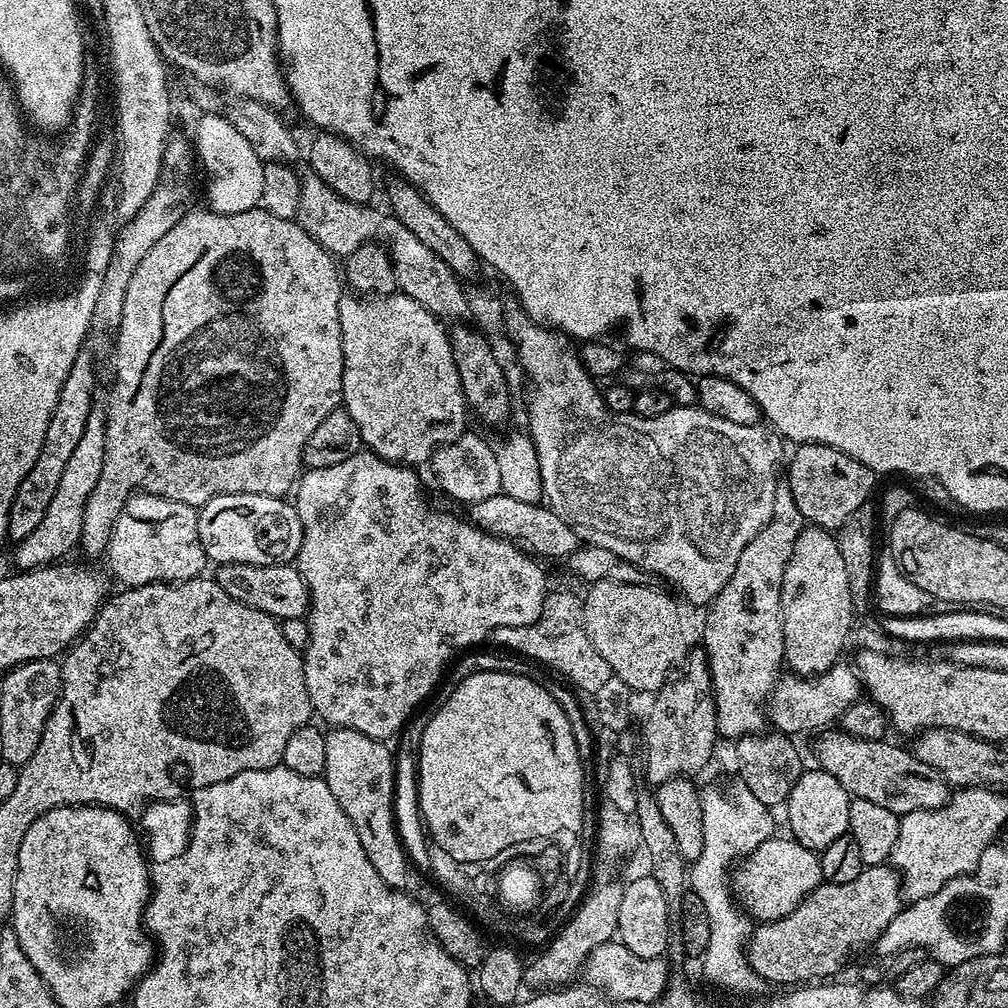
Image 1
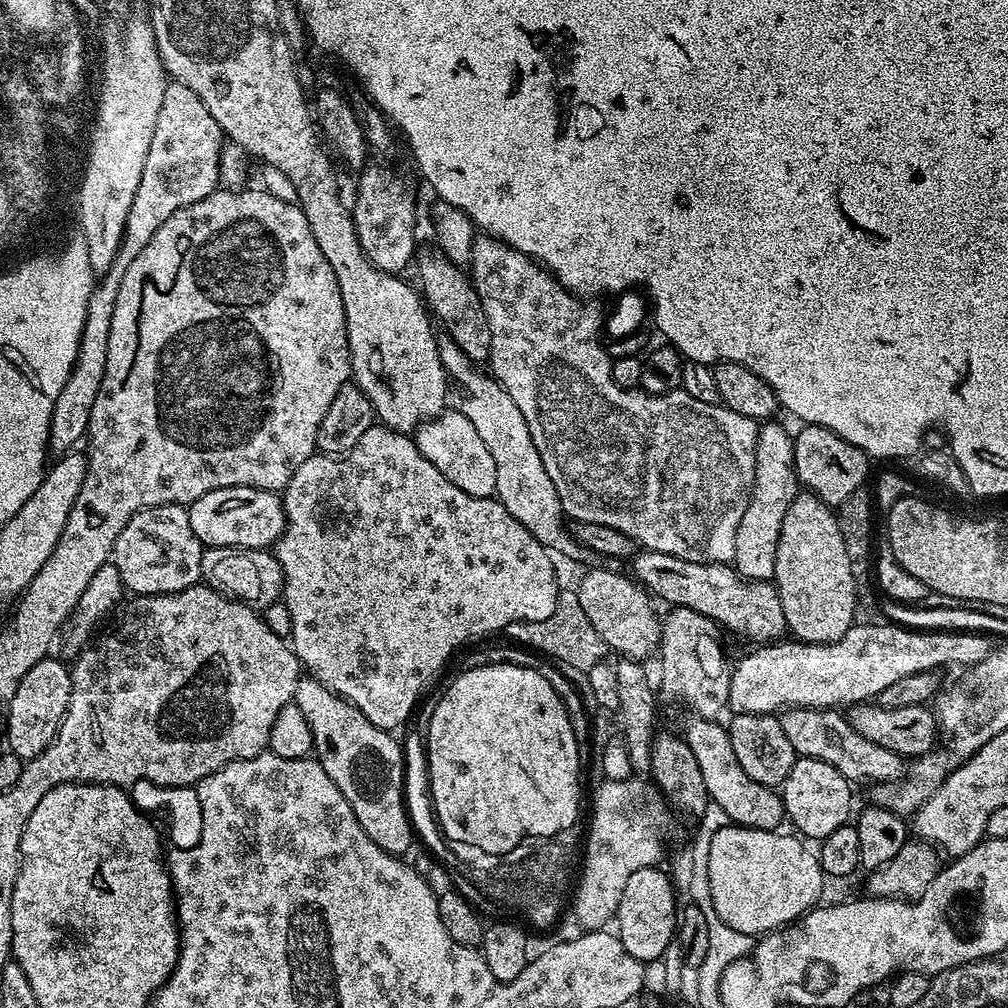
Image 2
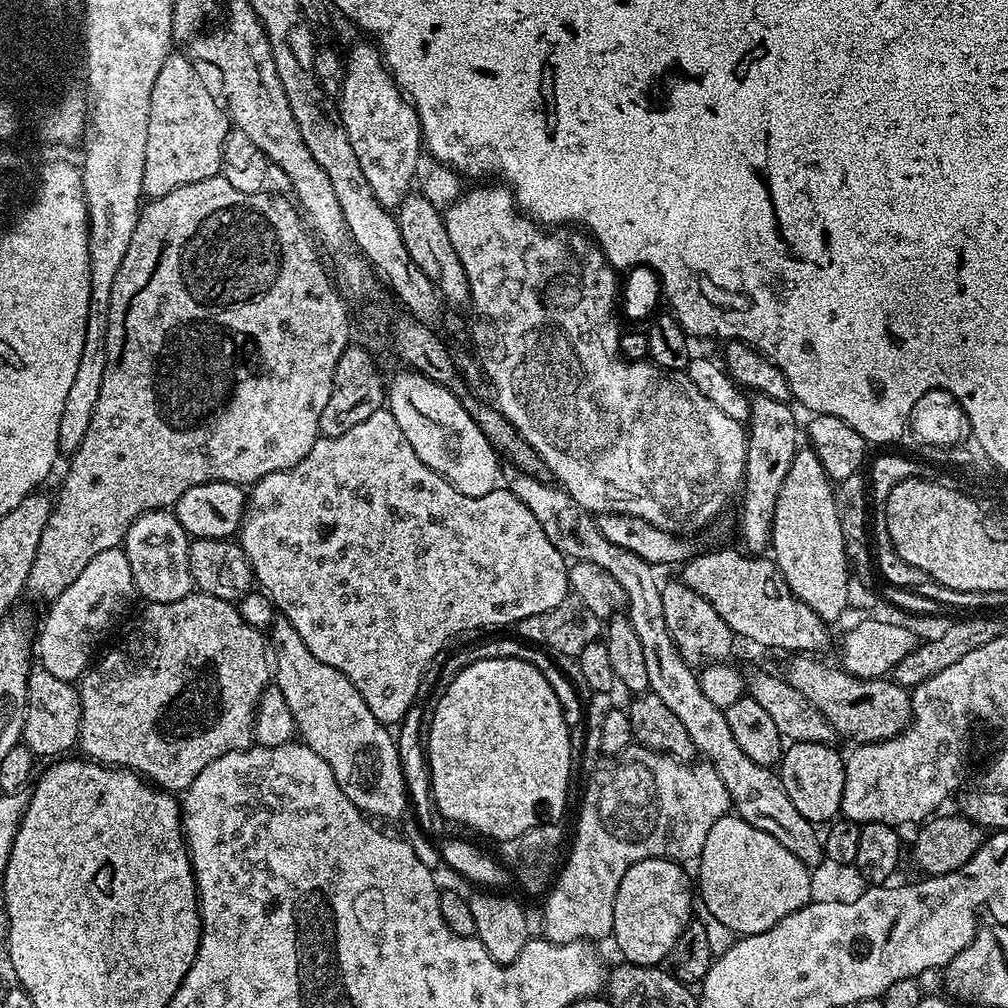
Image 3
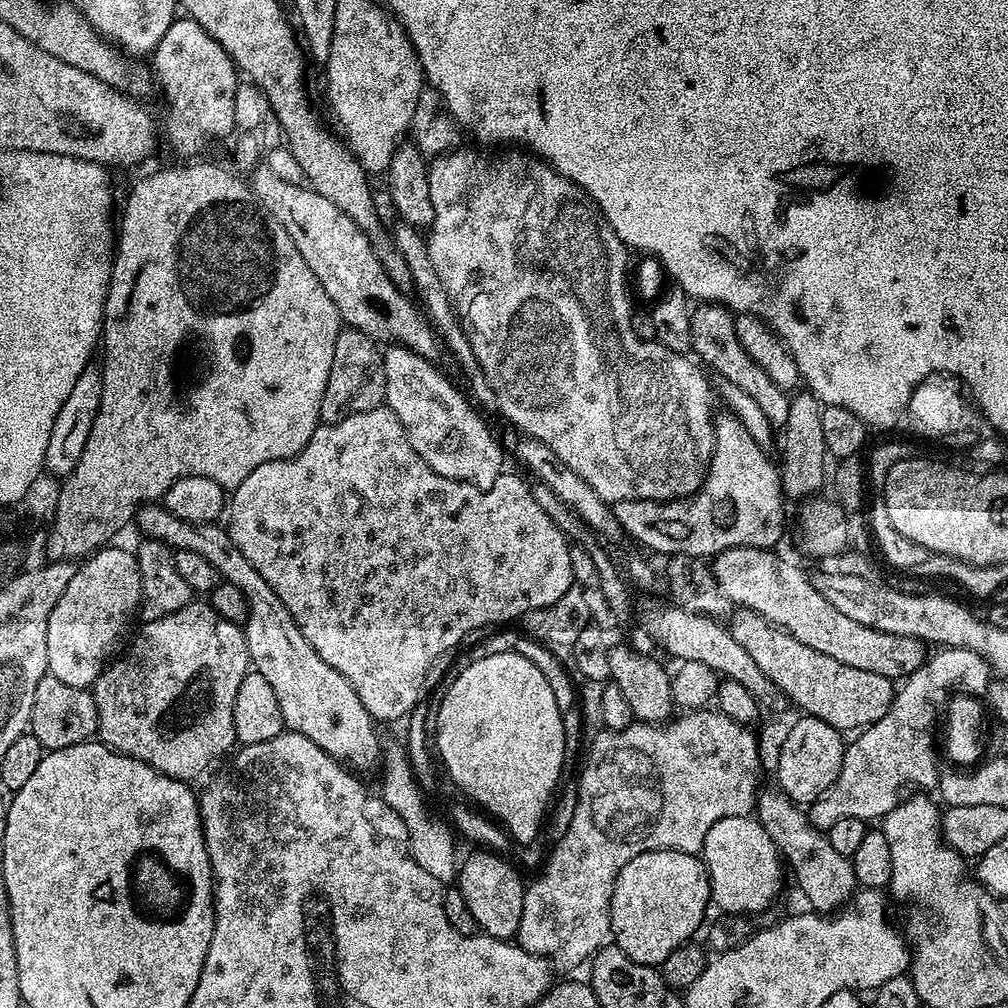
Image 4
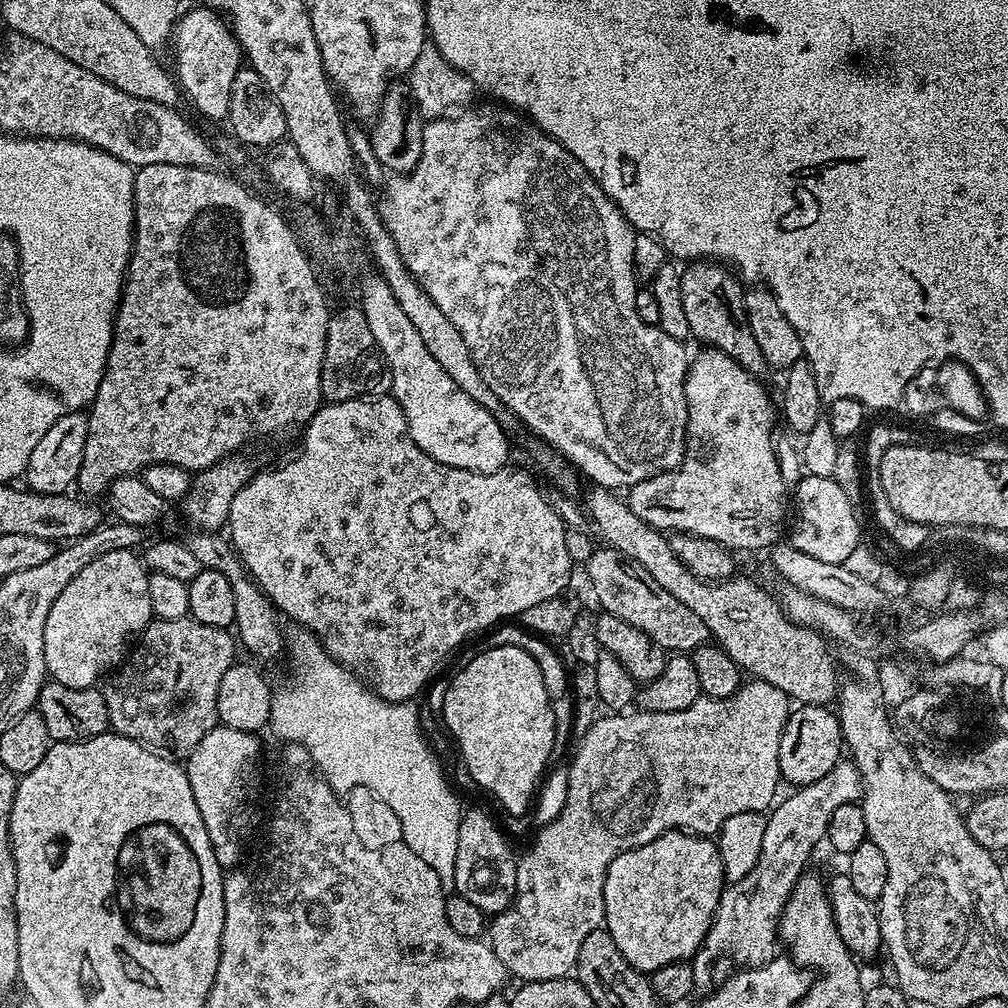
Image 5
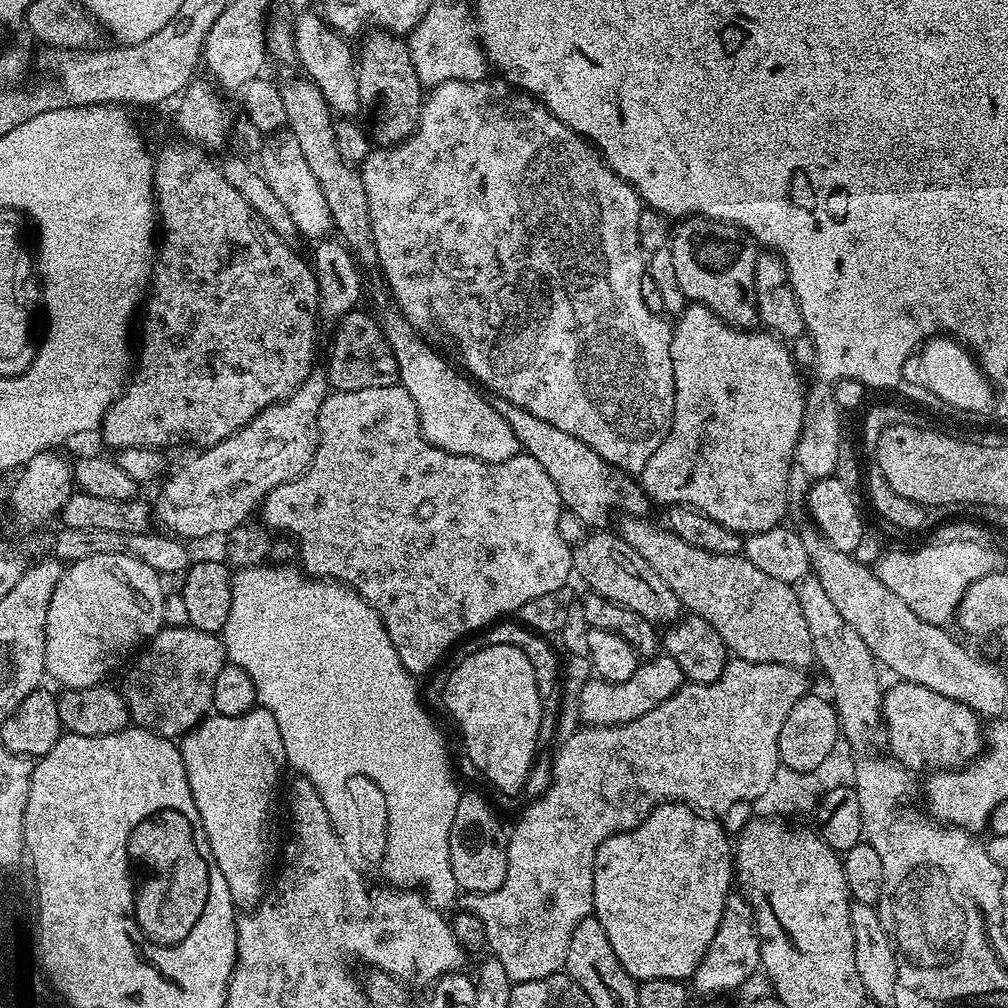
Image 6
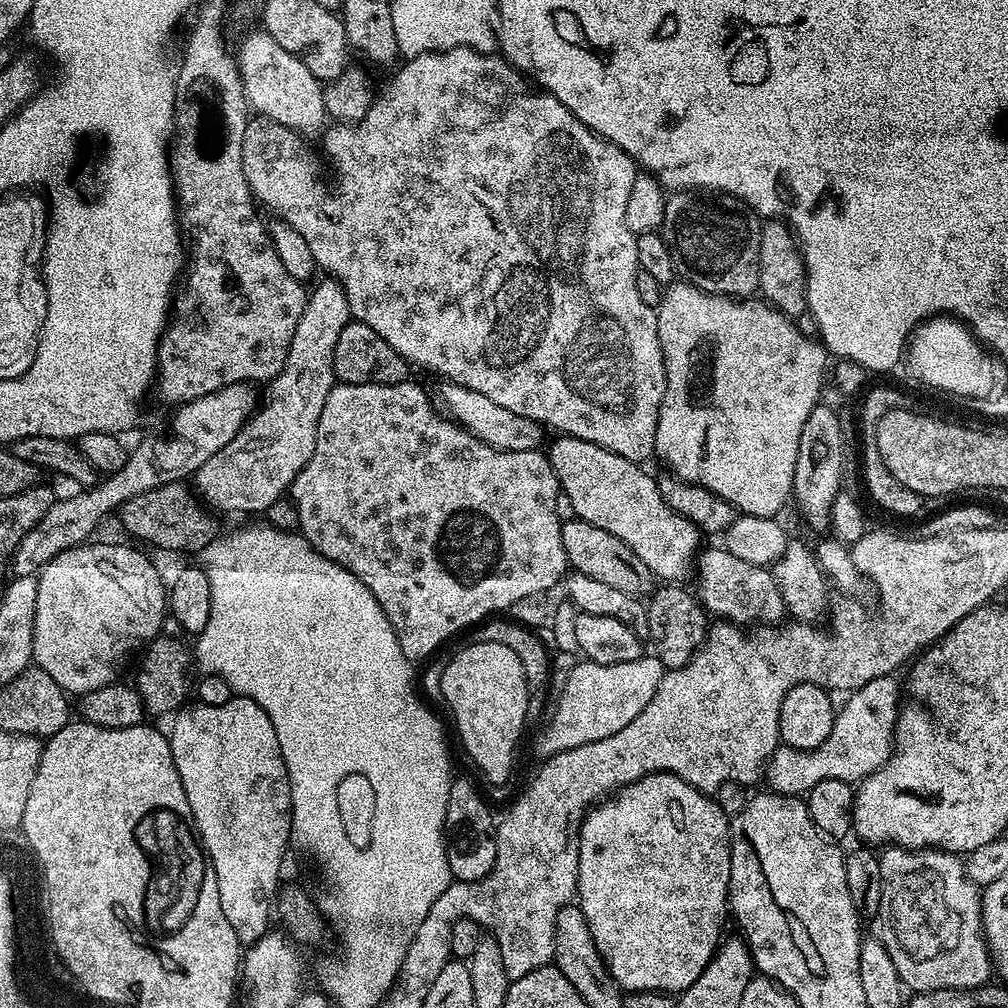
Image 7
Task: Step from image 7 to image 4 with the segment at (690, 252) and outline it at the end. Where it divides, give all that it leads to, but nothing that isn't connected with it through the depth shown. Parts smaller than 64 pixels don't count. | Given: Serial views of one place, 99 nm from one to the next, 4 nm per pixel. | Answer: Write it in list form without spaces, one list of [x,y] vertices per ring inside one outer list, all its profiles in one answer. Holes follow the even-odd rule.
[[[700,302],[693,307],[690,334],[692,335],[692,352],[695,359],[705,369],[717,372],[719,379],[726,379],[738,386],[743,393],[748,394],[758,402],[759,409],[773,426],[783,426],[790,414],[790,396],[771,381],[769,374],[755,364],[750,354],[739,344],[735,333],[736,316],[722,304]]]

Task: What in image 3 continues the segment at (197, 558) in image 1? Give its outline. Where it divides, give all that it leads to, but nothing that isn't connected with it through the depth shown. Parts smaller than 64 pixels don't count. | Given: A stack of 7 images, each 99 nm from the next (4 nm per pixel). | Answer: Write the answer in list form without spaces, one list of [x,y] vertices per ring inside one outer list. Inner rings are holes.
[[[156,509],[144,512],[130,526],[122,545],[130,564],[136,592],[143,595],[147,603],[165,604],[180,601],[193,591],[190,578],[189,546],[190,537],[178,522],[173,511]]]

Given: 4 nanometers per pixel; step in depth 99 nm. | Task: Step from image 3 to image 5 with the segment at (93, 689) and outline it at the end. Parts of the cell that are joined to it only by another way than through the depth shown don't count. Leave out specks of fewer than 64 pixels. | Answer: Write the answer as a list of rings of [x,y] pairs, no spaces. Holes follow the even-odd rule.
[[[188,616],[173,620],[153,619],[139,633],[139,640],[140,645],[131,649],[127,659],[102,684],[111,731],[134,738],[153,750],[173,748],[176,752],[187,754],[202,742],[202,738],[206,738],[206,734],[210,734],[212,728],[217,727],[219,687],[226,670],[237,663],[237,641],[229,629],[206,626]]]

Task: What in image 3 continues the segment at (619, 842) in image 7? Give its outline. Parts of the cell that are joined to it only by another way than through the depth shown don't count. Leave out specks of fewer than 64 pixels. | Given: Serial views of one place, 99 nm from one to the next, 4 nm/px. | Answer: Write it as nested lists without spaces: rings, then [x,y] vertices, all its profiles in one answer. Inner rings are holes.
[[[663,856],[650,858],[642,862],[634,862],[622,874],[622,882],[618,886],[618,894],[614,898],[614,926],[611,939],[616,940],[625,961],[630,964],[647,964],[660,966],[672,955],[674,942],[694,916],[694,888],[688,885],[688,876],[681,865],[674,860],[665,860]]]

